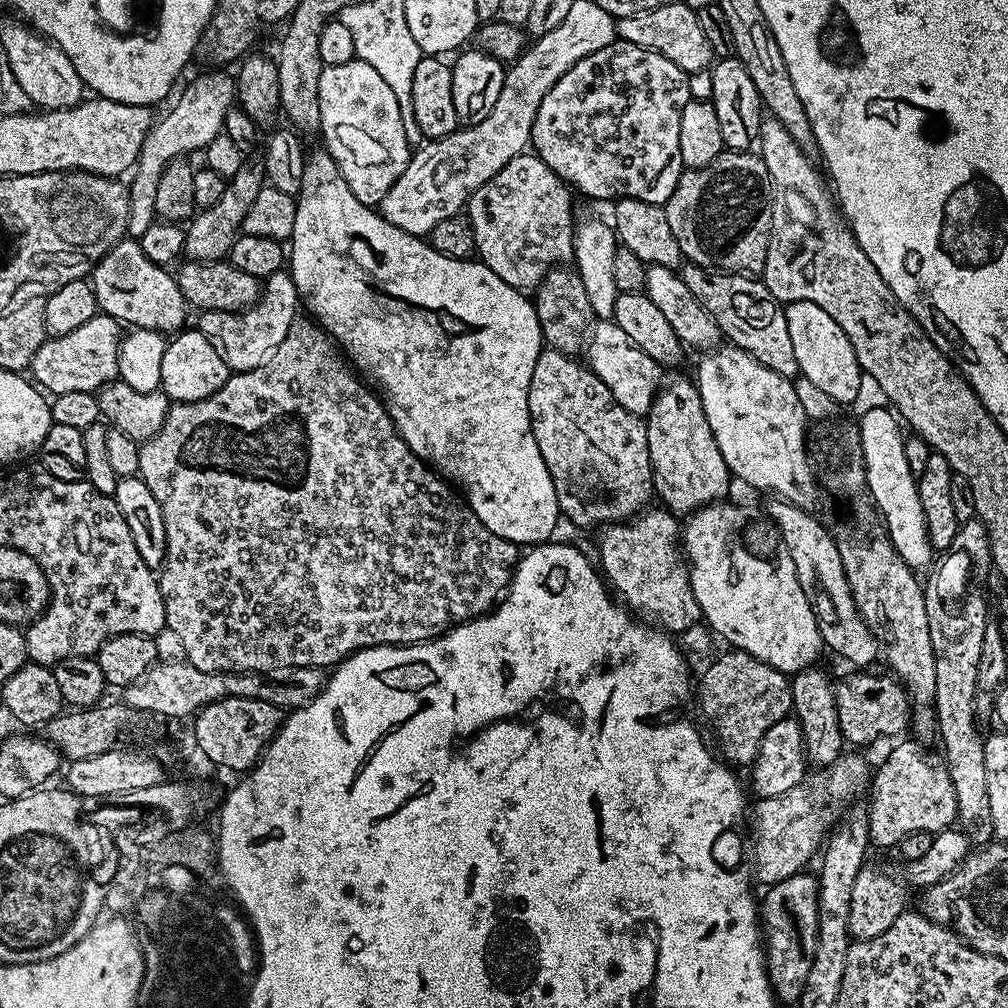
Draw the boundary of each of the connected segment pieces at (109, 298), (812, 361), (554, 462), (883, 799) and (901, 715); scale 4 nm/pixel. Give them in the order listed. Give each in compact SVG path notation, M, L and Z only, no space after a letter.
M139 239L119 240L101 258L90 273L96 295L96 307L105 316L113 316L121 325L145 328L161 334L176 334L185 327L190 305L168 268L158 266L142 254Z
M794 302L785 307L784 313L786 326L790 330L790 342L794 346L794 358L798 358L800 375L810 378L814 386L819 386L823 392L830 394L830 398L834 398L841 406L851 406L858 392L861 371L854 346L850 346L850 338L846 338L842 326L838 326L838 322L834 322L834 318L830 318L830 314L822 310L822 306L814 306L814 302Z
M544 350L541 351L538 362L534 362L534 374L530 378L530 390L528 391L528 409L530 410L534 442L538 442L538 450L546 462L546 470L550 470L550 478L554 482L558 506L565 521L568 519L570 523L577 524L580 528L592 528L595 524L600 524L599 526L618 524L625 520L631 520L633 516L645 511L650 504L648 499L653 499L654 496L650 450L646 442L648 425L641 417L621 406L614 398L614 394L610 394L610 390L604 385L602 378L595 376L591 368L585 366L581 361L580 365L578 361L579 359L570 357L565 352Z
M909 738L909 740L901 739L896 749L885 758L880 764L880 769L875 769L874 775L871 777L870 784L872 788L872 805L867 805L866 811L868 814L868 838L873 845L876 844L880 848L892 848L895 849L901 842L902 838L906 838L910 834L915 832L927 832L929 834L935 834L937 832L943 832L945 828L951 828L956 824L956 799L954 798L954 786L950 782L948 777L948 769L944 767L943 763L936 762L936 765L932 765L932 760L923 752L921 745L917 743L915 739Z
M856 670L853 676L845 678L841 684L837 683L834 688L836 696L836 714L840 723L840 732L849 745L872 744L879 736L899 737L903 728L907 729L910 724L910 701L908 693L904 691L903 684L891 675L871 676L871 671Z

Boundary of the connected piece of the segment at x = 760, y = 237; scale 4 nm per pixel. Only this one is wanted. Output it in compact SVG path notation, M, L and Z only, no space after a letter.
M725 150L710 162L710 166L681 172L678 186L674 186L674 194L670 194L663 208L670 230L674 230L674 238L678 238L680 255L687 263L715 268L718 272L763 273L766 254L770 250L772 179L770 170L766 170L766 162L755 151Z

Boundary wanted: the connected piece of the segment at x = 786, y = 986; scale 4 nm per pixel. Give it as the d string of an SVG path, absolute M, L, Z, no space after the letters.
M807 871L799 872L771 885L759 905L768 980L776 999L784 1006L795 1005L802 990L806 990L806 977L818 942L818 880L808 875Z

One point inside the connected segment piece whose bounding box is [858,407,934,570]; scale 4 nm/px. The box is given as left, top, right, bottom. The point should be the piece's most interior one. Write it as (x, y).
(892, 487)

